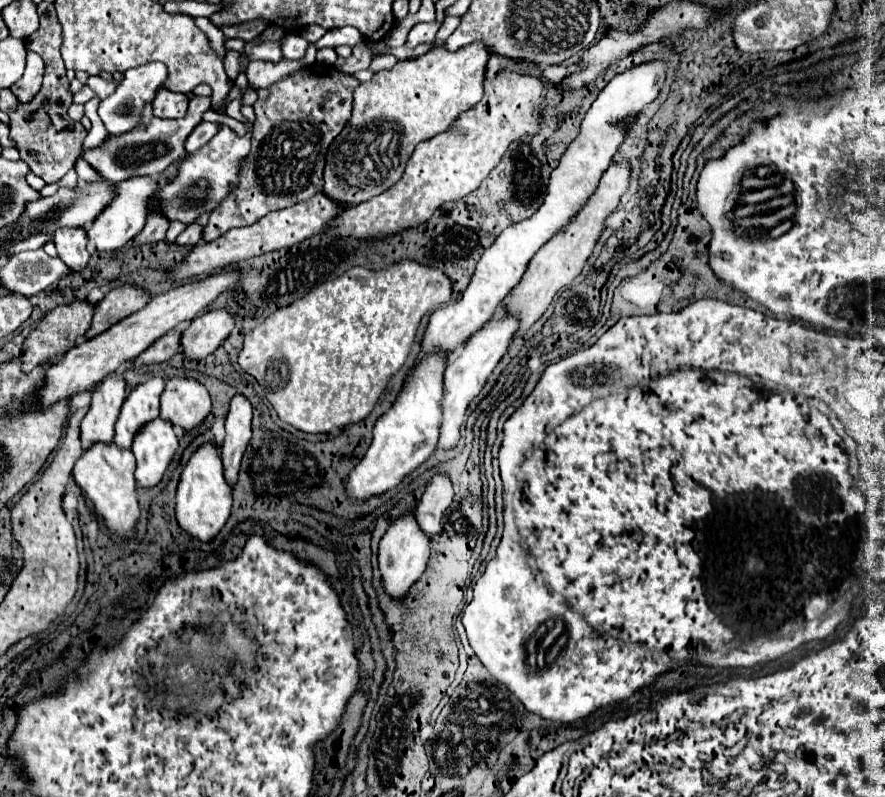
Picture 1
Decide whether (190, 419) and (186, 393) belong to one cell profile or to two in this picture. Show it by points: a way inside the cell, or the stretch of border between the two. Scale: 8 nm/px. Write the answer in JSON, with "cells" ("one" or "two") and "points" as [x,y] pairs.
{"cells":"one","points":[[183,406]]}

